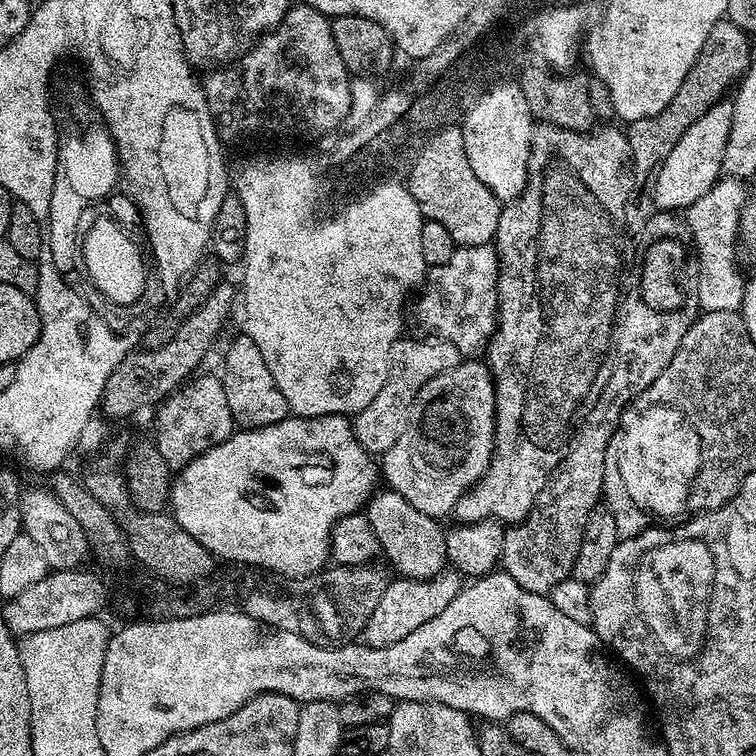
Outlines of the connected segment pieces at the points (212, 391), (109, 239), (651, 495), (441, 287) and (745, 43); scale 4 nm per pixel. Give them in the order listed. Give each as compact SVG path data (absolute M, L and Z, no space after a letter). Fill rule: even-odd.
M193 375L154 408L154 443L171 470L186 468L194 458L218 446L218 442L226 442L226 438L230 438L237 427L236 419L230 414L230 405L226 402L223 379L219 375L200 375Z
M106 217L91 221L85 231L82 247L84 264L93 284L116 306L135 305L145 295L146 266L137 244L123 231L115 219ZM114 278L116 280L108 280Z
M649 405L642 411L629 409L621 420L621 432L618 440L620 452L616 454L622 480L630 498L638 506L653 517L670 518L684 512L695 478L700 472L702 441L696 430L693 430L690 420L681 410Z
M492 244L482 246L459 246L450 254L450 262L442 262L442 266L428 268L426 279L419 289L420 301L416 304L416 320L424 327L423 335L428 338L445 340L458 346L461 357L472 358L487 349L492 333L496 331L498 319L498 278L500 277L500 257Z
M725 18L719 20L710 30L710 38L702 46L694 66L690 66L690 74L678 86L678 94L670 98L666 110L654 114L650 118L638 118L627 125L626 135L632 151L632 175L637 185L652 182L663 166L664 159L670 154L678 140L686 130L697 122L702 114L716 103L723 101L733 91L734 85L747 71L754 59L749 33Z

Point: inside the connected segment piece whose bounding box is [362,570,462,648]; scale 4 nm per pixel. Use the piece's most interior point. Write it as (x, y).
(407, 603)

